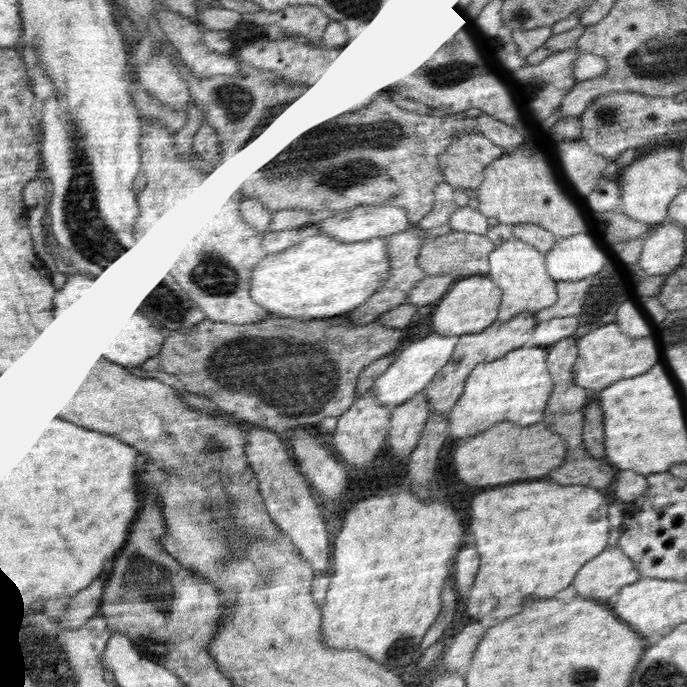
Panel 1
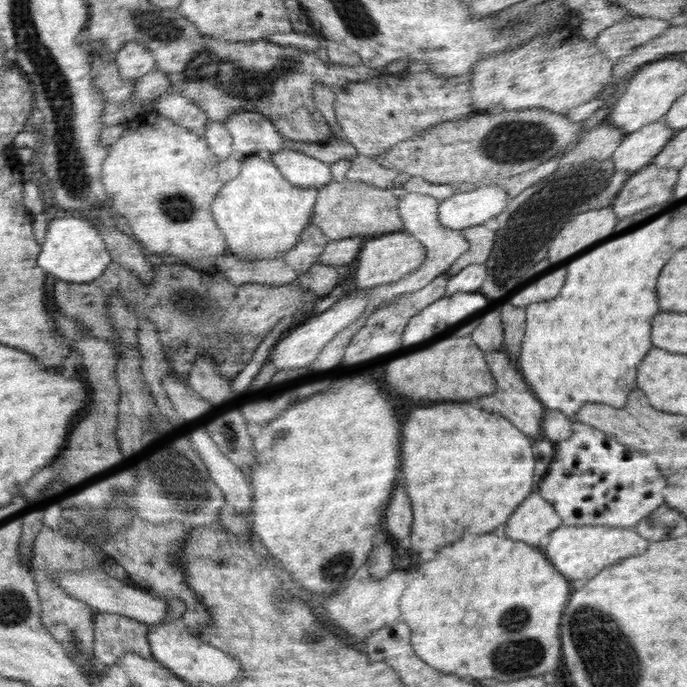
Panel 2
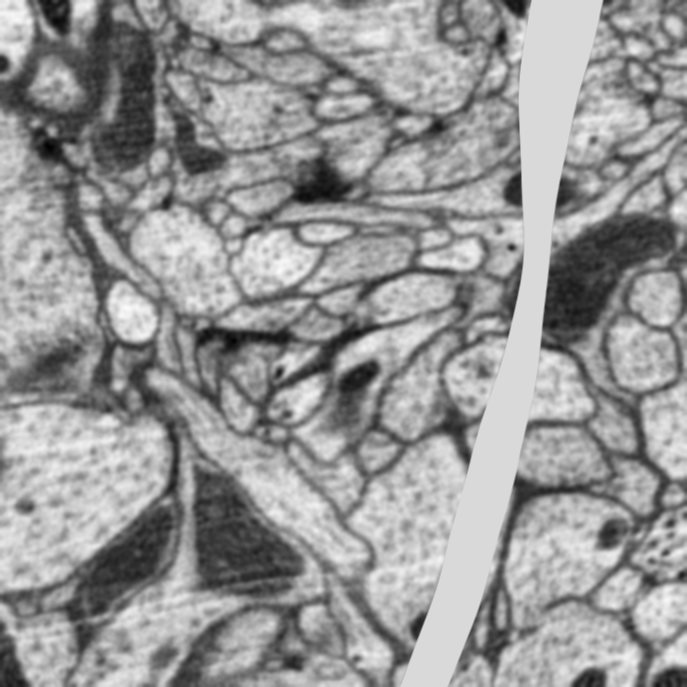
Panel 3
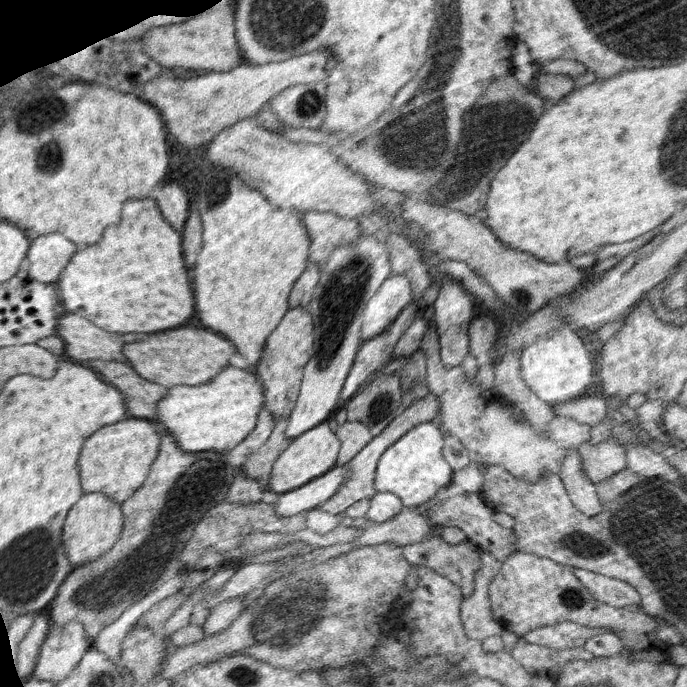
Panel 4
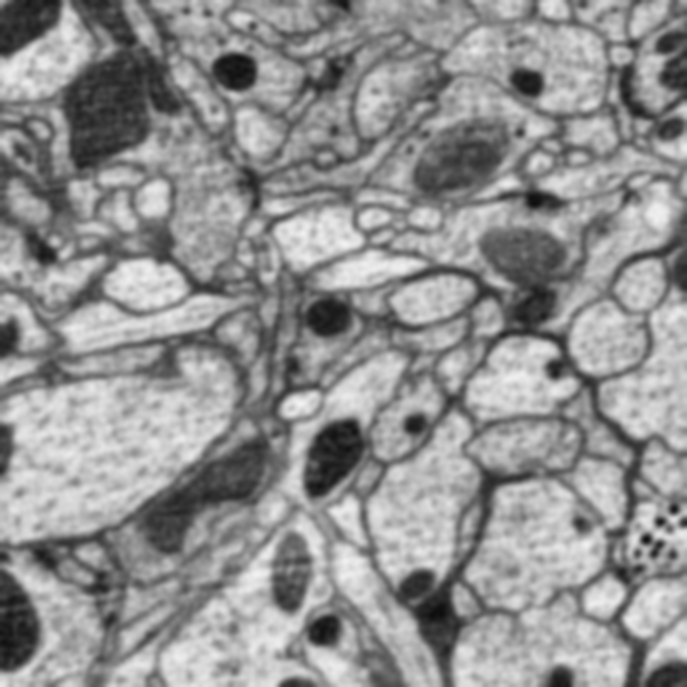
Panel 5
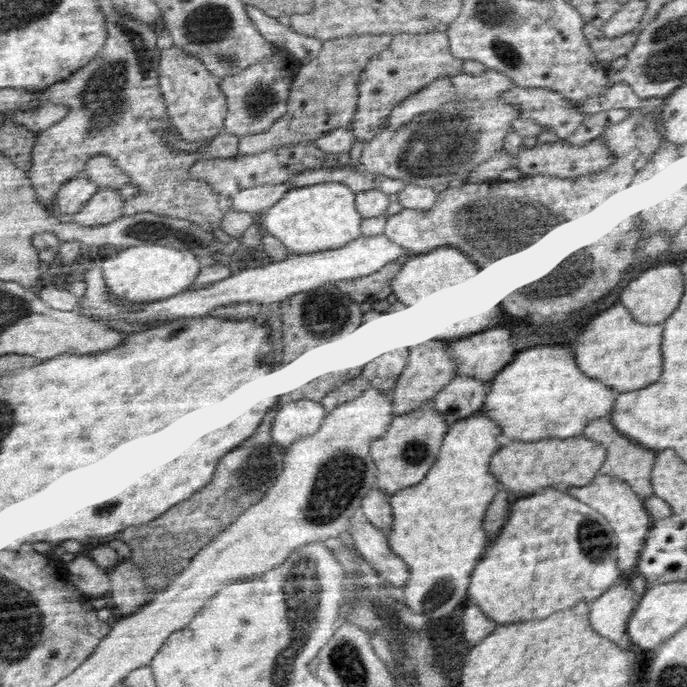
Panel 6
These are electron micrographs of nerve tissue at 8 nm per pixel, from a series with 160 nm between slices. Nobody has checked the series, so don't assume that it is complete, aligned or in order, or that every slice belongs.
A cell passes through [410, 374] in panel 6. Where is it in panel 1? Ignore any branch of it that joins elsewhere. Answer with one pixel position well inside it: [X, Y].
[572, 297]

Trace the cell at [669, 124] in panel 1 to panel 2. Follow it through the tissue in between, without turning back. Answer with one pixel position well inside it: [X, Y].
[620, 40]

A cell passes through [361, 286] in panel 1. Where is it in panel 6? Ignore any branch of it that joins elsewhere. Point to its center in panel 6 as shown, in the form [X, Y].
[318, 218]

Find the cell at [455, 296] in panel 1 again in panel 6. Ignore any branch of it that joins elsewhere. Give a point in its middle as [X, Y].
[438, 280]

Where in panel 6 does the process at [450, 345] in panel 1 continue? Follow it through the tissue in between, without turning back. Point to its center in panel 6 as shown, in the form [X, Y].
[300, 418]

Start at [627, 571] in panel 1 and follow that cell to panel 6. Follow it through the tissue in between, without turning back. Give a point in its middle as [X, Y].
[612, 612]

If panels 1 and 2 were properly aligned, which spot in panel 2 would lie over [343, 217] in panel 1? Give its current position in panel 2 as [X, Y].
[270, 152]

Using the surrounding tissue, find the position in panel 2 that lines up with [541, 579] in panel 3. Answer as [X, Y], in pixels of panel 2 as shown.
[452, 499]

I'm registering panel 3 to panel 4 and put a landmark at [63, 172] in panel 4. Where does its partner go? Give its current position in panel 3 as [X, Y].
[581, 670]

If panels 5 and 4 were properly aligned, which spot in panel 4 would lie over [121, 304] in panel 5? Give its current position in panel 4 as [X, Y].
[568, 349]

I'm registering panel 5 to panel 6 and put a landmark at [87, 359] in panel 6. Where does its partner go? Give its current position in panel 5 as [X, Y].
[96, 376]

